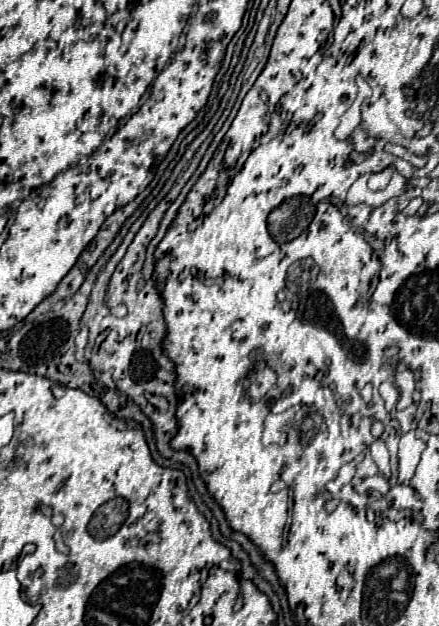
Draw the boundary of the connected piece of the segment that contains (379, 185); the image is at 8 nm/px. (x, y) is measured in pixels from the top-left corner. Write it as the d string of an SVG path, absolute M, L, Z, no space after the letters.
M390 166L381 172L372 173L368 181L369 188L373 191L379 191L384 189L389 183L393 172L395 171L395 168Z

